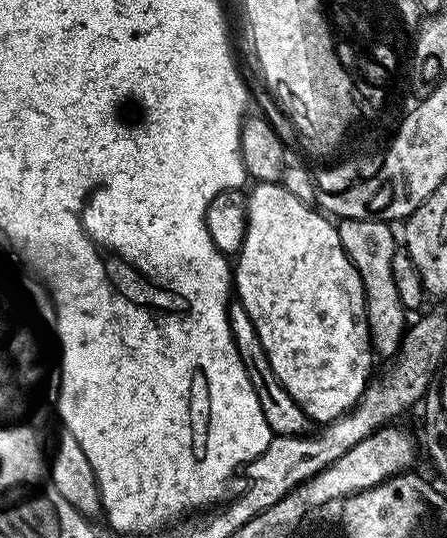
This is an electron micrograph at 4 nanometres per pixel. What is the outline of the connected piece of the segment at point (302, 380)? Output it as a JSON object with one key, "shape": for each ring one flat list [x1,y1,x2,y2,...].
{"shape":[[260,181,254,188,255,190,251,194,248,192,245,197,247,202,247,230,245,231,245,243,237,254,237,260,233,265,234,292,237,294,237,300,245,307,245,311,249,311,249,319,253,319,253,327,257,327,257,335,261,335,261,347,265,347,265,351,269,355,269,363,273,367,273,375,277,375,281,387,285,387,285,391,289,391,291,398,299,404,301,411,305,411,305,415,312,422,336,421,337,418,348,413,358,403,373,377,373,372,371,373,373,346,371,332,367,326,363,284,345,251,345,247,341,247,341,235,336,222,330,216,324,215,318,208,315,210,315,207,297,199,297,196,291,194,282,183]]}

